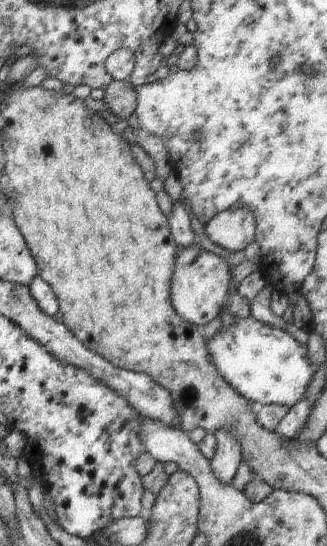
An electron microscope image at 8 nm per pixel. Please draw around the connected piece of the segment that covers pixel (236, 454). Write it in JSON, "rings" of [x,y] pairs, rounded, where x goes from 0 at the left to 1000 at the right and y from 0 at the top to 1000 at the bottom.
{"rings":[[[688,788],[651,791],[661,806],[661,832],[645,839],[645,861],[676,883],[709,885],[716,872],[737,850],[737,813],[719,806],[713,795]]]}

